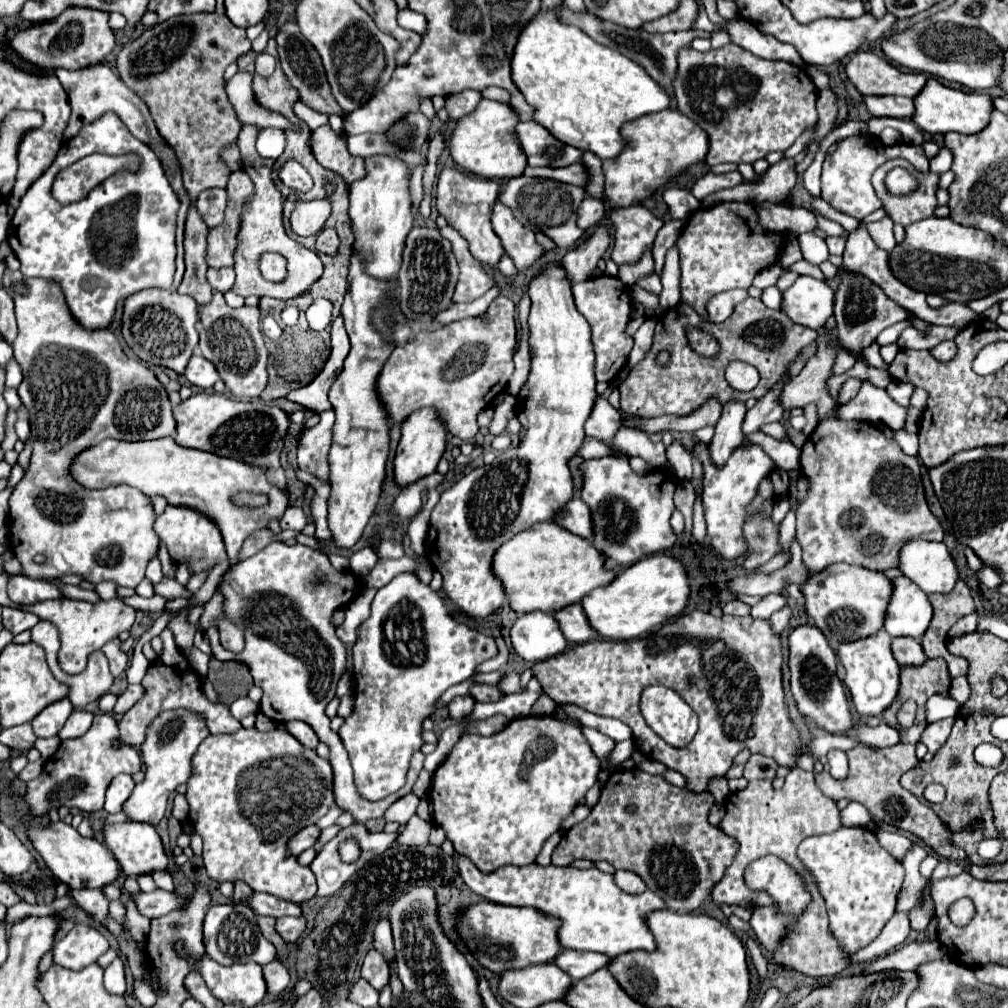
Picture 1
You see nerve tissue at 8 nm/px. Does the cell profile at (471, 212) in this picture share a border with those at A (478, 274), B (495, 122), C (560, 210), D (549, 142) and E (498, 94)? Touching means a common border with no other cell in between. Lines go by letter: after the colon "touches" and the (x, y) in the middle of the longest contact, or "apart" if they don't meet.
A: touches (468, 247)
B: touches (476, 175)
C: touches (499, 190)
D: apart
E: apart

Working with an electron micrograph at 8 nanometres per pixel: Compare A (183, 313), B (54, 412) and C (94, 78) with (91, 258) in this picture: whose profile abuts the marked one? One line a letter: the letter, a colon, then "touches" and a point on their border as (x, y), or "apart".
A: touches (147, 288)
B: touches (64, 298)
C: touches (161, 167)

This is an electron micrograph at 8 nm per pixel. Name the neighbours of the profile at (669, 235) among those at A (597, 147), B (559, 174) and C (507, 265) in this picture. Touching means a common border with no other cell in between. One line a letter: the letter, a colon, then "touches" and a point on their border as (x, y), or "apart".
A: apart
B: apart
C: apart

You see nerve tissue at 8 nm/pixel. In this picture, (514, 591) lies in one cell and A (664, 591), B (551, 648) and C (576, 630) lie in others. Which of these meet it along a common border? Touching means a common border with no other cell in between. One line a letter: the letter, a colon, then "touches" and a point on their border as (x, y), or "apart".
A: touches (598, 587)
B: touches (534, 611)
C: touches (565, 606)

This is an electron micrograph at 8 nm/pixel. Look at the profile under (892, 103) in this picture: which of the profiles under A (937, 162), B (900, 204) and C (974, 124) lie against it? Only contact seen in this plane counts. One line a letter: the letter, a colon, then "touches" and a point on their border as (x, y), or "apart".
A: apart
B: apart
C: touches (912, 108)

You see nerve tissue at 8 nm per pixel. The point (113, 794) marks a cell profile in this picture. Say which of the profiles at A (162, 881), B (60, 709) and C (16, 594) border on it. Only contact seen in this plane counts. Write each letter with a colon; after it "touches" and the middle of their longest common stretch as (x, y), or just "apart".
A: apart
B: apart
C: apart

